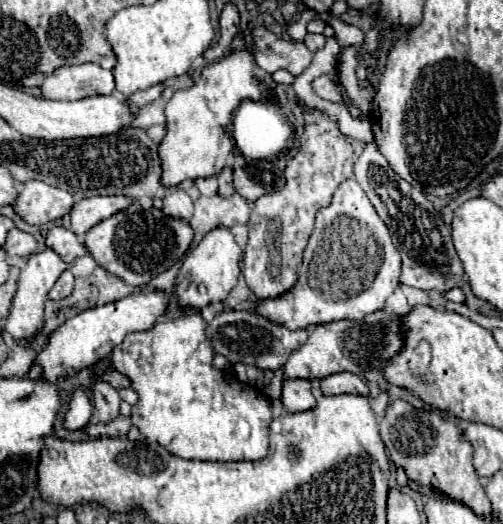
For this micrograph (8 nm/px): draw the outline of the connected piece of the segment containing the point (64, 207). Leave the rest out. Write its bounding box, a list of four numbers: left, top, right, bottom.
[16,180,74,224]

